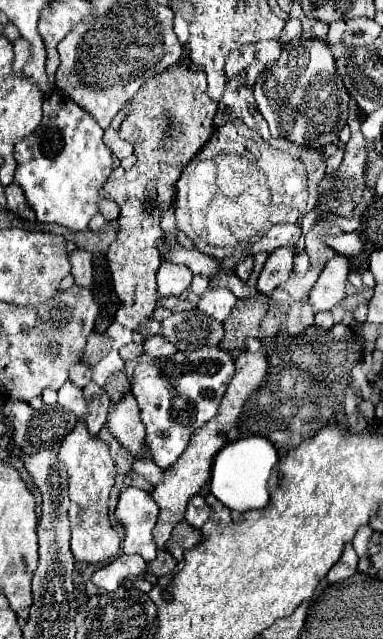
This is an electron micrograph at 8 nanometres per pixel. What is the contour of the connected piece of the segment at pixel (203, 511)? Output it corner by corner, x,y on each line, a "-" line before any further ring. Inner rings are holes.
193,496
187,504
187,514
185,514
185,520
193,526
193,528
199,528
205,524
205,520
209,518
209,506
207,502
201,498
201,496

